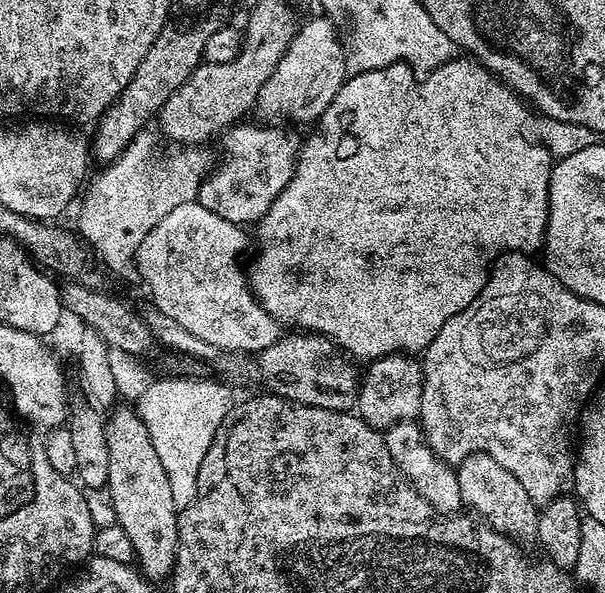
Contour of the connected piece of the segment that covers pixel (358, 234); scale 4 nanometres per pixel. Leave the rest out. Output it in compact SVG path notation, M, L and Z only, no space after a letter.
M467 55L456 56L441 67L430 70L424 76L427 77L424 81L418 81L415 77L418 77L416 70L405 61L348 76L333 103L329 103L327 110L319 117L314 126L315 134L302 142L293 179L289 179L285 191L273 199L273 207L269 207L269 211L257 223L263 242L259 245L255 262L249 265L249 284L259 302L284 326L321 333L334 341L346 356L359 363L370 363L390 353L422 354L429 343L433 343L441 327L453 319L453 315L465 311L465 307L479 298L494 262L505 253L538 250L547 235L547 220L551 214L549 193L553 156L538 140L523 134L528 109L524 98L480 61Z

